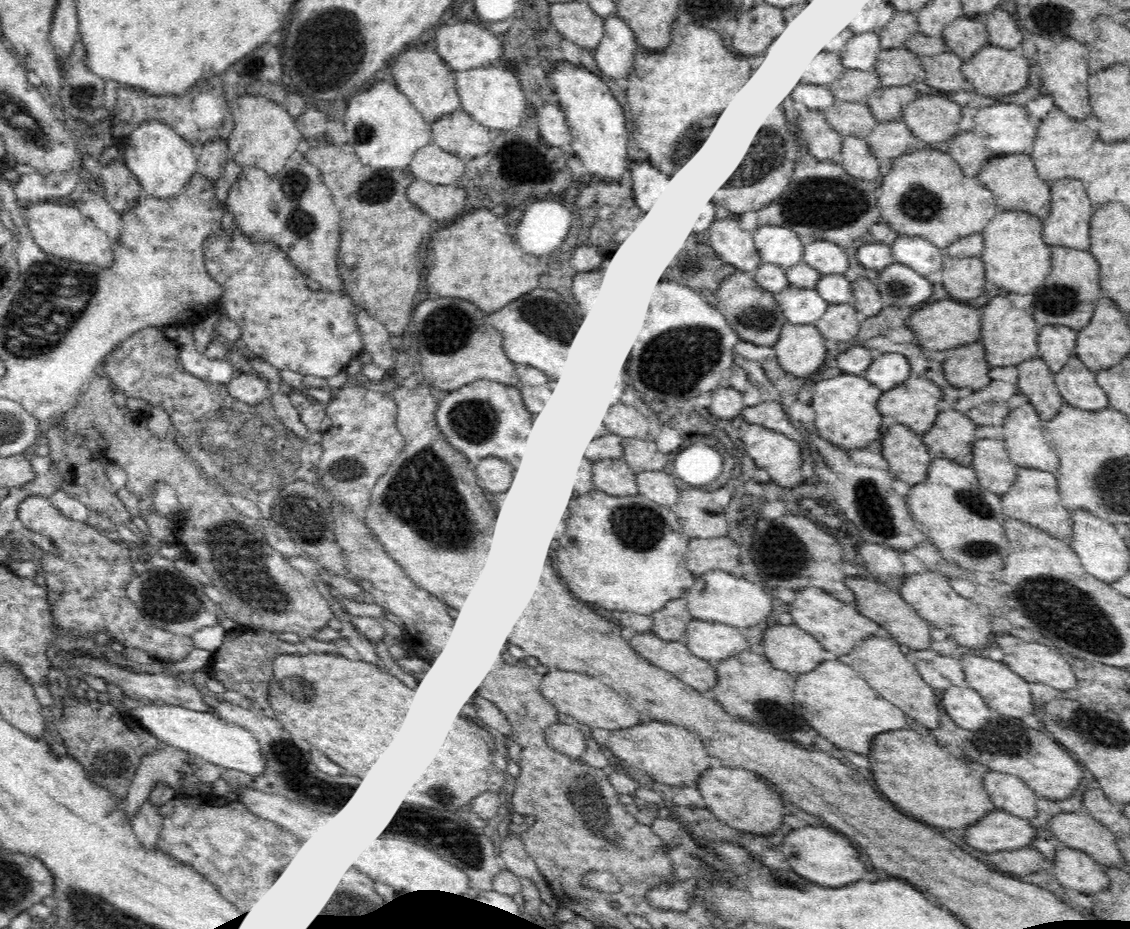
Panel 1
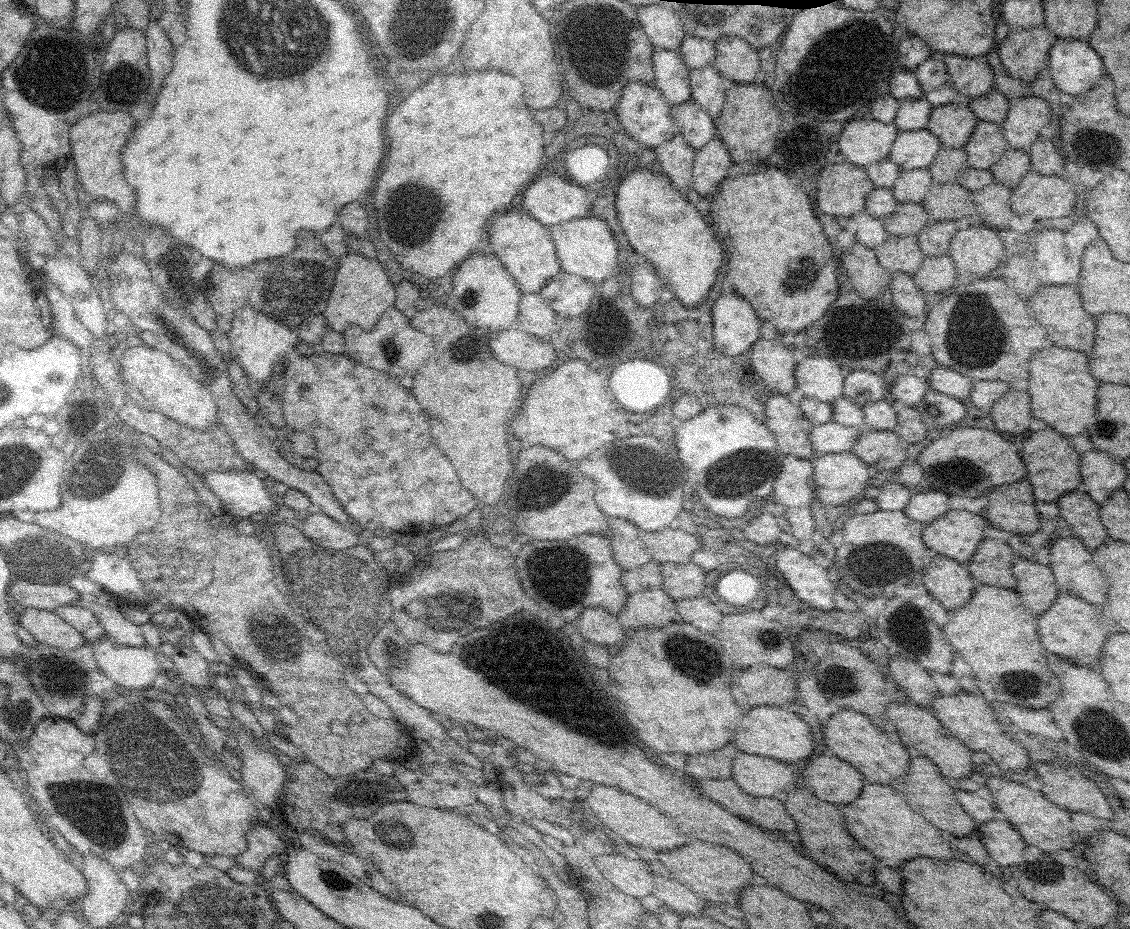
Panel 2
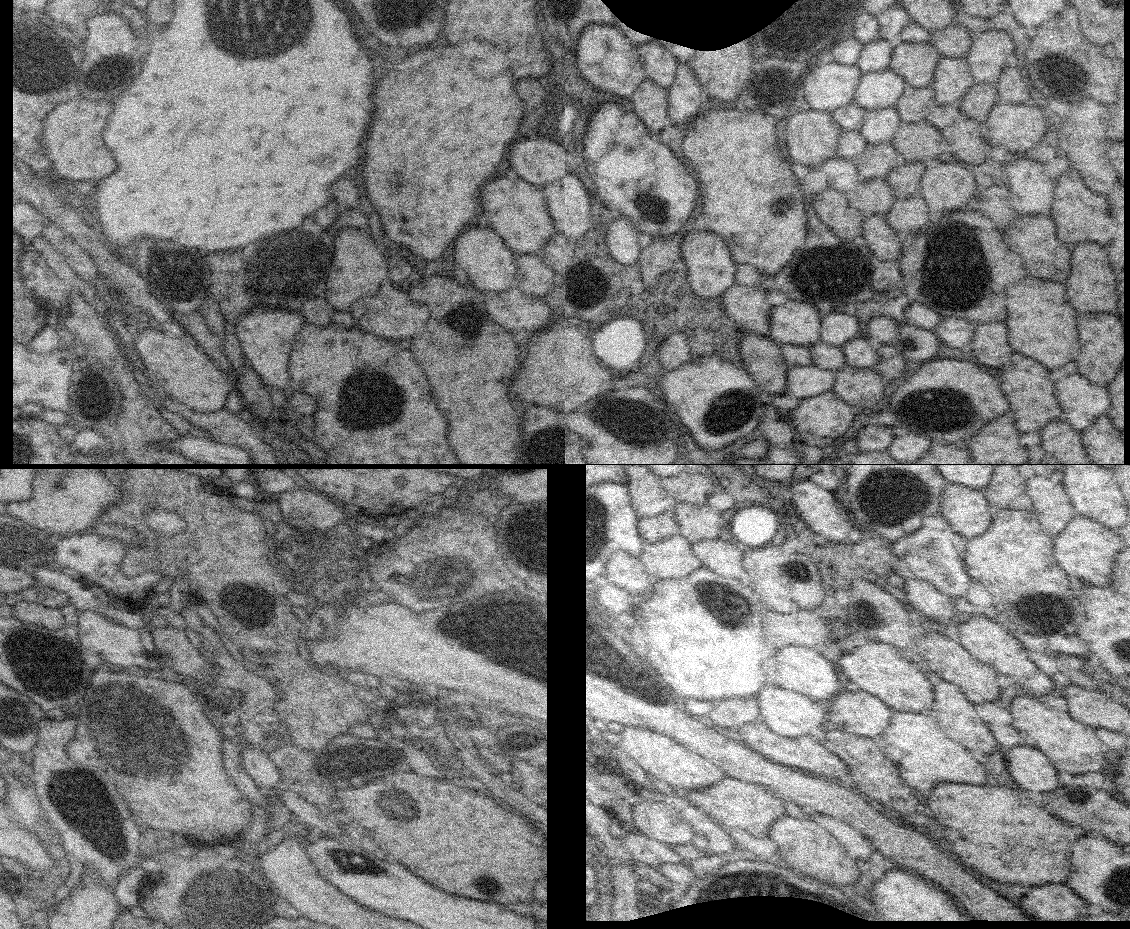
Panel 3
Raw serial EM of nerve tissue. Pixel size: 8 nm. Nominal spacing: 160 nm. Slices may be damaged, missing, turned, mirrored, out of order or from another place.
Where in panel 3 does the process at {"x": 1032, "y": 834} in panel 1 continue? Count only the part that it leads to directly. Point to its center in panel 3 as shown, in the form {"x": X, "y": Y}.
{"x": 1054, "y": 903}

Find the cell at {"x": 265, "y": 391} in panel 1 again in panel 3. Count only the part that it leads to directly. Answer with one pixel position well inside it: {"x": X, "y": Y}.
{"x": 311, "y": 512}

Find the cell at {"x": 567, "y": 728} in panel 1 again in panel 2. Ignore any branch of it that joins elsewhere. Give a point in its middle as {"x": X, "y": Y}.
{"x": 628, "y": 876}

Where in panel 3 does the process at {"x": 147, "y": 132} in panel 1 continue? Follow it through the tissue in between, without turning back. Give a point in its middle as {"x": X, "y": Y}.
{"x": 266, "y": 334}

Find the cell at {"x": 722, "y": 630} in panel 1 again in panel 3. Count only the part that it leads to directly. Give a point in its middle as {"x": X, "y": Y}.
{"x": 789, "y": 714}

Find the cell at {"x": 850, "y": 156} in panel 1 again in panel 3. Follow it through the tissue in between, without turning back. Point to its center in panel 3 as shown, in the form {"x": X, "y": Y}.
{"x": 881, "y": 239}

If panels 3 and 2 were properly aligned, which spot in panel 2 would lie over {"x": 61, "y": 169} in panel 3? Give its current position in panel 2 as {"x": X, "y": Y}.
{"x": 68, "y": 192}

